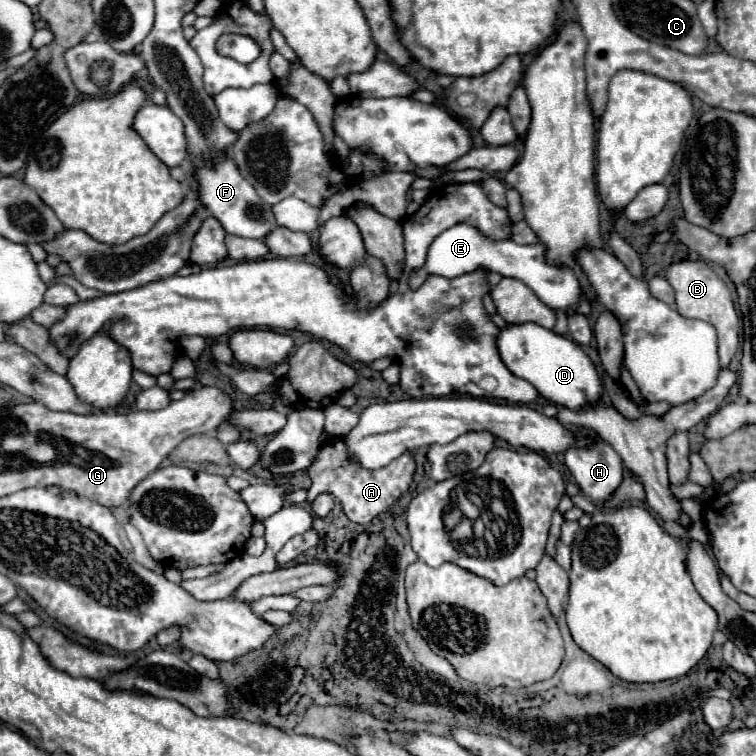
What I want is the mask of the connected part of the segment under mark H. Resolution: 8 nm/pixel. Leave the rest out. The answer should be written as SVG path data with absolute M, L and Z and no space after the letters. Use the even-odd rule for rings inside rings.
M597 439L591 447L567 449L565 465L575 477L581 493L597 507L605 505L623 481L621 457L601 439Z

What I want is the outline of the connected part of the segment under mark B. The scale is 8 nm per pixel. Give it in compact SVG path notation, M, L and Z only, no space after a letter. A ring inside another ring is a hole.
M679 261L667 269L667 281L675 289L677 311L689 319L701 319L711 323L719 335L719 361L723 367L729 365L731 357L739 347L739 315L735 311L731 291L717 277L713 269L705 265L705 261Z

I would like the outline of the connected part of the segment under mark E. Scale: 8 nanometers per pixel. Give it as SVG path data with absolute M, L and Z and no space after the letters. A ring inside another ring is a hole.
M457 223L457 225L449 227L447 231L443 231L439 237L435 237L435 241L429 247L425 267L411 273L411 287L417 289L423 283L423 279L431 273L453 279L453 277L483 269L483 271L491 271L491 273L499 273L503 277L523 281L551 309L573 311L577 307L579 299L583 297L583 291L581 291L581 285L579 285L575 271L567 269L567 267L547 265L545 263L545 249L541 243L519 245L519 243L513 243L513 241L507 243L507 241L509 239L501 239L501 241L491 239L469 223Z

